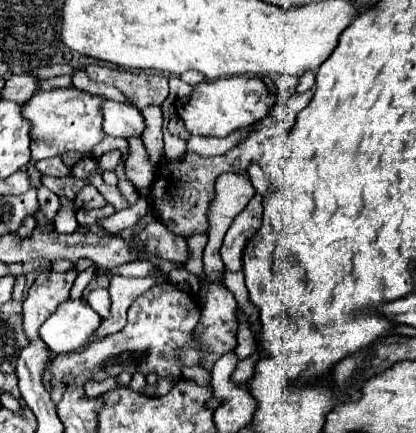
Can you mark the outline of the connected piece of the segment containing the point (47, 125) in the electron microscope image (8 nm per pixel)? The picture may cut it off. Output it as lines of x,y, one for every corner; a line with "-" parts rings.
68,87
68,89
40,91
24,105
22,115
32,125
32,131
30,131
32,161
29,161
27,165
31,187
41,185
42,174
34,172
33,163
36,159
62,155
66,151
78,151
82,155
88,155
104,139
104,135
106,135
106,133
102,133
102,105
104,103
106,103
106,97
94,97
94,95
82,93
74,87

